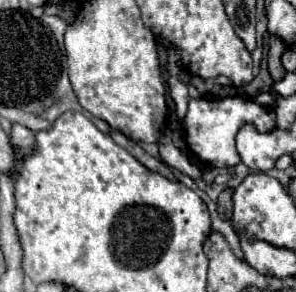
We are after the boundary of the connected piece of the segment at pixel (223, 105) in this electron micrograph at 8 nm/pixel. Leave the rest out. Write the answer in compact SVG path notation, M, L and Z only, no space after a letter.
M225 97L225 99L191 99L189 111L185 117L187 145L189 149L211 167L235 167L241 163L239 153L235 149L235 135L243 125L253 125L257 131L271 131L275 127L275 111L271 107L263 107L247 97Z

